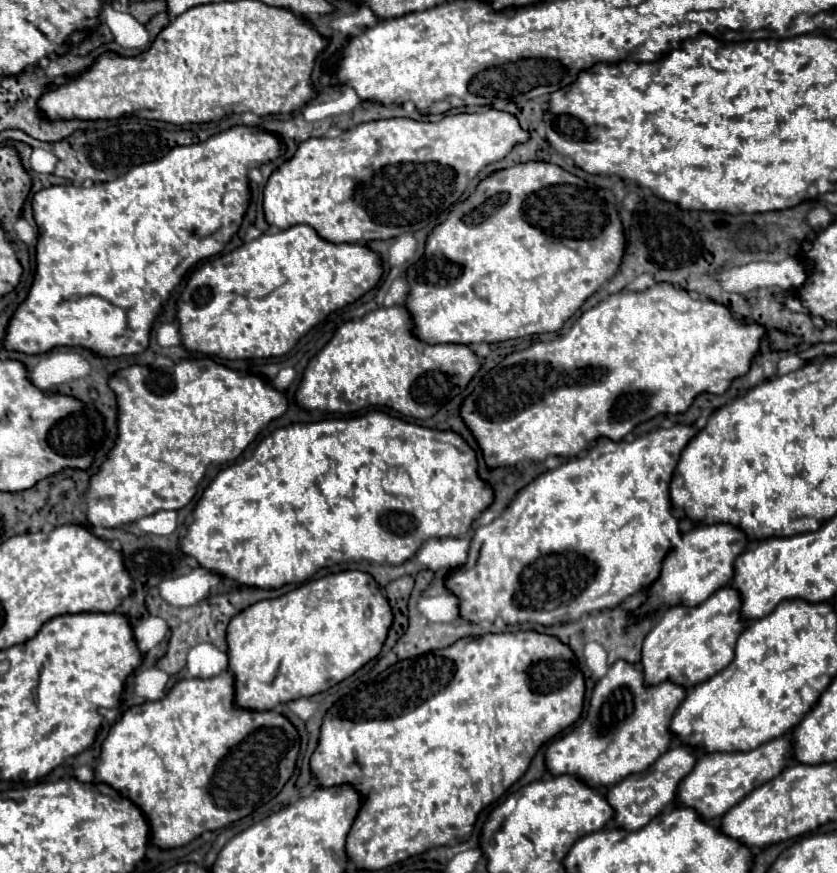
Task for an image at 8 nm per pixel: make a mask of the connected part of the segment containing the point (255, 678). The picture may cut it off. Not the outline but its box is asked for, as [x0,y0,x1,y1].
[227,571,393,711]

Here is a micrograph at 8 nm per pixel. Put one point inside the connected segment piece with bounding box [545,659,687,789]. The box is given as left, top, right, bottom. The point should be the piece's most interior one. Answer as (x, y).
(627, 728)

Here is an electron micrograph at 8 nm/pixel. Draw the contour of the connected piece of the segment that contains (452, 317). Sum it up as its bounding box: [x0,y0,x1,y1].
[405,161,625,345]

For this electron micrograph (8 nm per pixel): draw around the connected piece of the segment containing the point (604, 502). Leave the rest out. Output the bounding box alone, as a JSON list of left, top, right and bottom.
[447,425,697,625]

